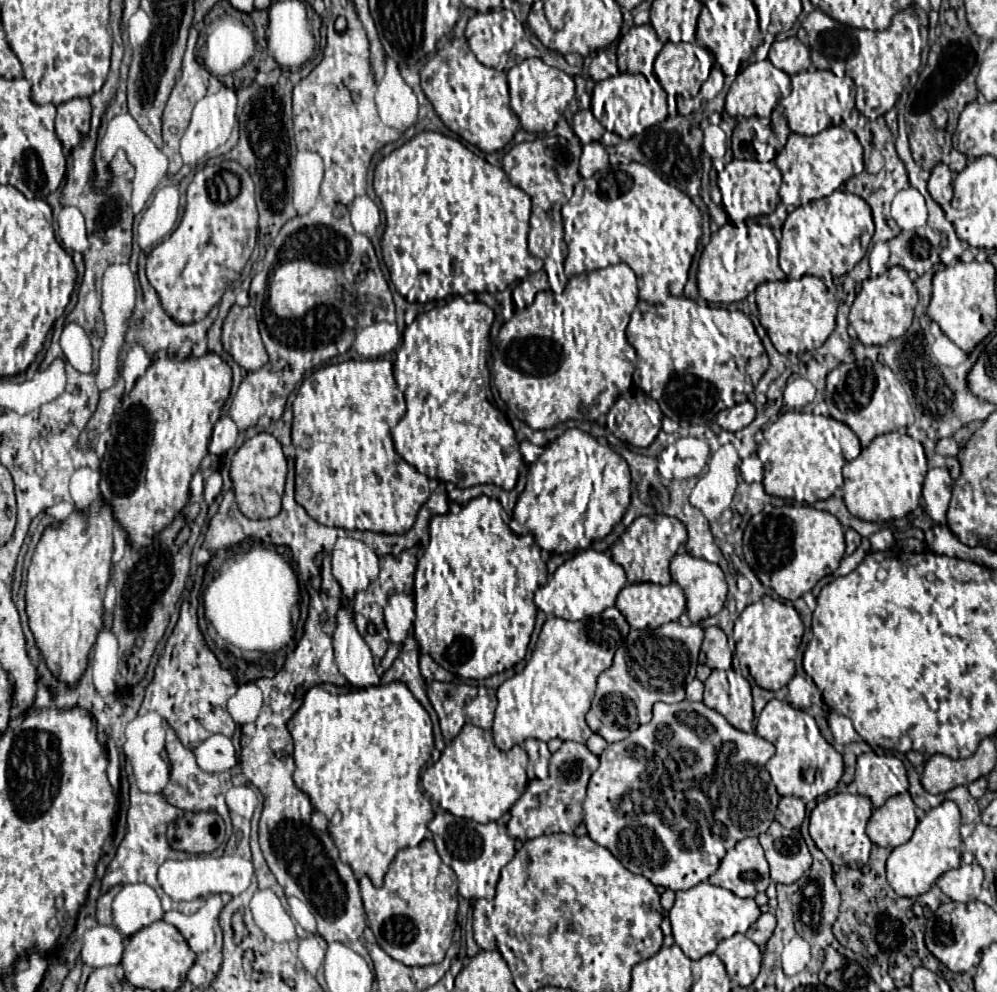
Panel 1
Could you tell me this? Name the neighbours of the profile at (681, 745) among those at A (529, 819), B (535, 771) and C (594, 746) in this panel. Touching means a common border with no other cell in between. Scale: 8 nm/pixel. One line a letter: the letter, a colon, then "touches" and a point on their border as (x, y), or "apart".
A: touches (586, 788)
B: apart
C: touches (603, 750)

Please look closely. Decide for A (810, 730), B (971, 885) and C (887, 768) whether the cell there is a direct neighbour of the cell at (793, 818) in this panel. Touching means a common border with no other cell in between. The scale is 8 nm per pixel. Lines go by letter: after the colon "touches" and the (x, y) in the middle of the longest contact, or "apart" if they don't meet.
A: touches (794, 796)
B: apart
C: apart

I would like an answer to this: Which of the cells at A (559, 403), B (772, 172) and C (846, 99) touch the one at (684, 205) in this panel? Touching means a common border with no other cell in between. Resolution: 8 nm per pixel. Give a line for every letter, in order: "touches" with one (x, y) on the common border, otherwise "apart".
A: touches (600, 268)
B: apart
C: apart

